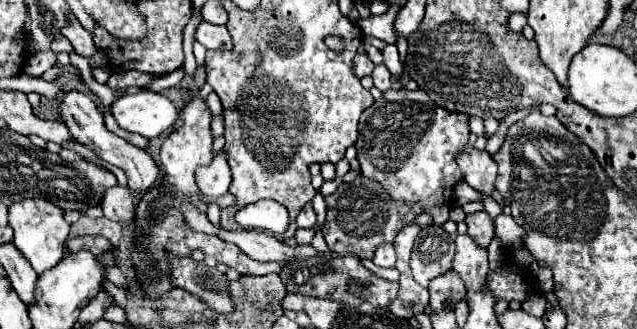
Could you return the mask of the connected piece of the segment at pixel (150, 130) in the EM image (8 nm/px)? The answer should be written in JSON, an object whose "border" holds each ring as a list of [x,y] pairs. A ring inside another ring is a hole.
{"border":[[[139,91],[115,101],[113,117],[125,131],[153,139],[175,125],[179,111],[163,93]]]}

